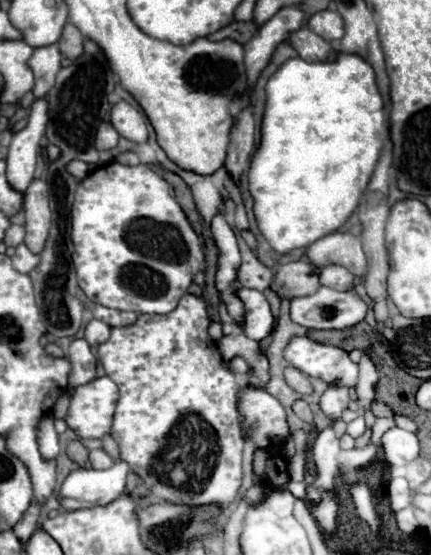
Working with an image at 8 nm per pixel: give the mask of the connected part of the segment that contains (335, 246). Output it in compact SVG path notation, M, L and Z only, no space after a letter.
M330 233L314 241L306 249L306 257L312 267L322 269L324 265L342 265L350 273L362 277L366 273L366 255L362 251L360 239L352 233Z

